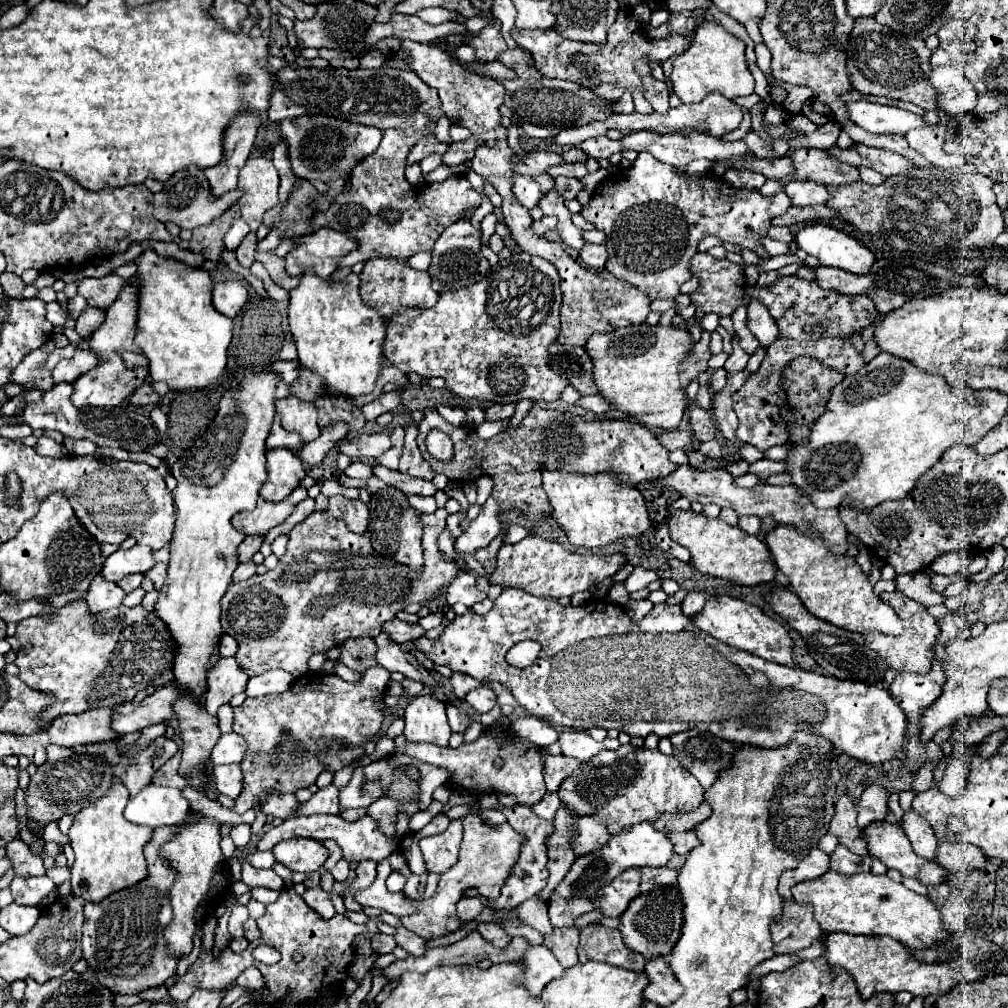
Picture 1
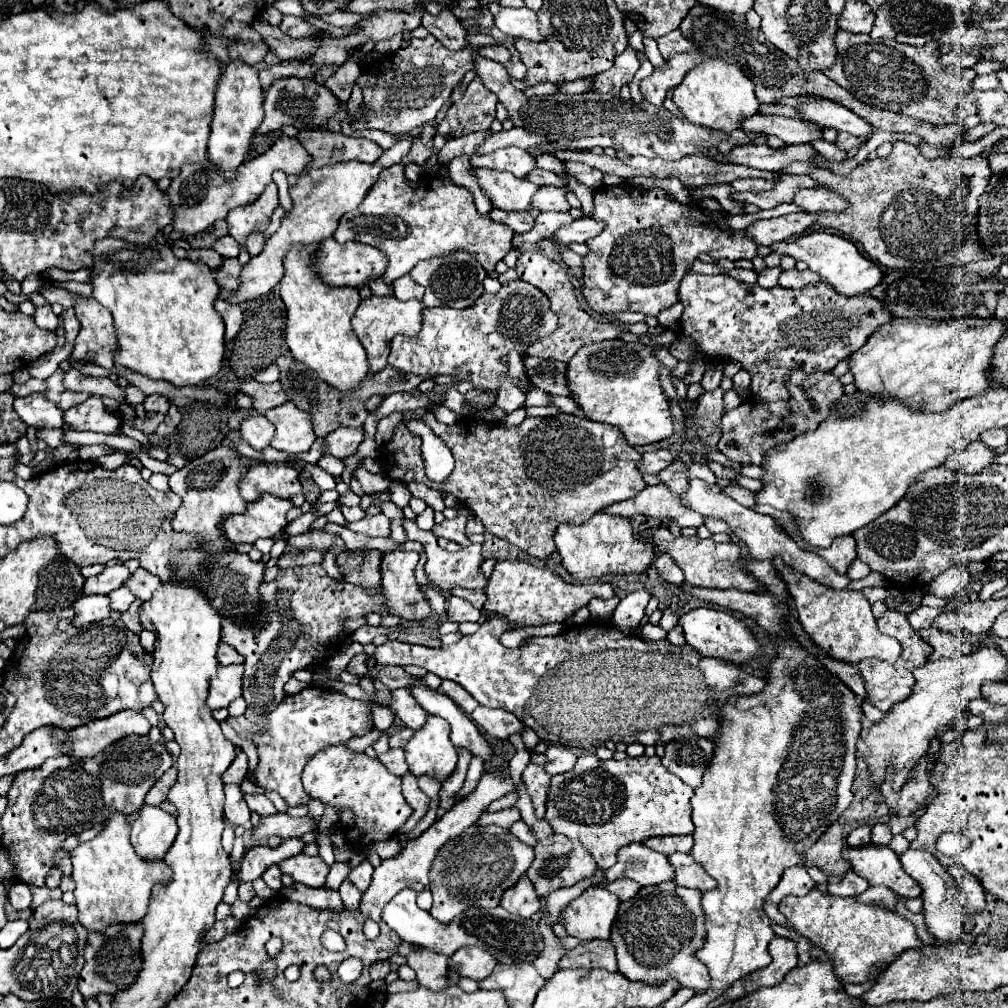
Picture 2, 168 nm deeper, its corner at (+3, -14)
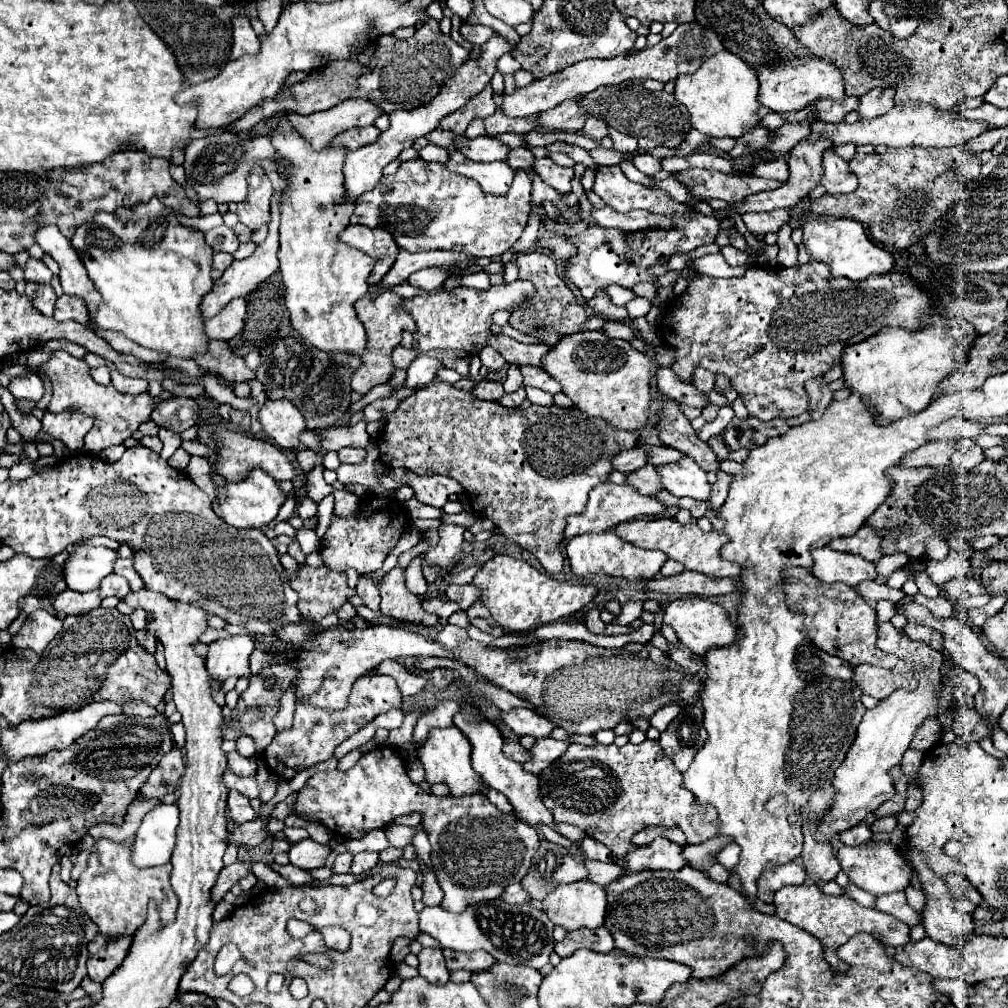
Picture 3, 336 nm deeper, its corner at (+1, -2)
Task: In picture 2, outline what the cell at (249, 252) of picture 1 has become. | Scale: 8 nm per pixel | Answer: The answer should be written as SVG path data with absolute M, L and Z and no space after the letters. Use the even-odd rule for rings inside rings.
M229 258L221 264L221 268L215 270L215 280L219 284L219 288L225 290L235 290L237 288L237 274L241 272L241 264L237 258Z

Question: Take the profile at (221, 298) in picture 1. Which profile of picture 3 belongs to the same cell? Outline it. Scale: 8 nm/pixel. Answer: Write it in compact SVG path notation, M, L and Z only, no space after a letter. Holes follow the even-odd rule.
M235 298L217 316L205 322L205 332L209 338L215 340L231 340L243 328L243 318L245 318L245 300Z

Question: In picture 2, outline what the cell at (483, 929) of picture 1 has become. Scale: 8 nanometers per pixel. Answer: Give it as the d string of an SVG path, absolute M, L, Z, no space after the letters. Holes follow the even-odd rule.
M461 948L449 958L449 968L455 970L459 976L467 976L471 980L487 978L495 968L493 956L489 956L481 948Z

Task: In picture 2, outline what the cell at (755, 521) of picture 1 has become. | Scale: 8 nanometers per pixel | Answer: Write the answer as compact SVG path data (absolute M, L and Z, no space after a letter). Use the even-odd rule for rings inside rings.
M707 518L705 520L705 526L707 526L707 530L709 532L727 532L731 538L734 538L735 535L731 532L731 528L725 524L725 522L721 522L721 520L715 520L715 518Z

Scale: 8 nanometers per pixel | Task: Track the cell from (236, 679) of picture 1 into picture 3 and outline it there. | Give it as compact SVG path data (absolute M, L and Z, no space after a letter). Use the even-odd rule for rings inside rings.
M231 636L227 640L217 640L209 644L207 652L207 670L213 680L225 682L227 678L247 678L249 670L249 656L253 652L253 638L251 636Z

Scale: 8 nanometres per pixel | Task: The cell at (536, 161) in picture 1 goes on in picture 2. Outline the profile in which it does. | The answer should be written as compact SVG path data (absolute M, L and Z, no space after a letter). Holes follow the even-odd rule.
M505 148L491 154L473 154L471 156L473 168L491 168L491 170L507 170L517 178L525 178L535 164L535 158L521 148Z

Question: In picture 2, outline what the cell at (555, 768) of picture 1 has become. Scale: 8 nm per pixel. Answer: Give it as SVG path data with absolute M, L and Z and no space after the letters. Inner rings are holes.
M527 764L523 770L523 780L527 786L527 792L531 796L535 816L541 820L545 814L545 800L547 800L547 790L549 790L549 774L535 764Z

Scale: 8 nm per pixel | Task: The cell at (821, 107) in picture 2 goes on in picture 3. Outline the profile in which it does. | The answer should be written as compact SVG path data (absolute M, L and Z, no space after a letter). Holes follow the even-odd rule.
M783 54L783 62L771 68L759 68L757 70L757 78L759 78L759 102L767 108L771 108L773 112L791 112L791 110L803 110L805 106L823 100L823 98L831 98L835 102L843 102L845 100L845 92L843 92L843 80L841 80L841 72L821 60L821 58L809 58L809 60L793 60L791 54Z

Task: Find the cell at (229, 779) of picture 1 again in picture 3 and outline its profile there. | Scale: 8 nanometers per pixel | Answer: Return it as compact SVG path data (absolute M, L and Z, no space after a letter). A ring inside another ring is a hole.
M229 790L227 808L229 808L229 816L231 816L231 820L235 820L237 824L255 820L255 810L251 808L249 798L243 796L243 794L239 794L239 792L235 792L235 790Z

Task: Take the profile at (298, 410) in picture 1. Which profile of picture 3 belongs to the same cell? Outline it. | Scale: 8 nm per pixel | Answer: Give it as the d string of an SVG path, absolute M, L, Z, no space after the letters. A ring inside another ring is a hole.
M267 400L259 410L259 422L265 434L281 448L303 450L303 442L299 440L301 432L305 432L305 420L301 412L289 400Z

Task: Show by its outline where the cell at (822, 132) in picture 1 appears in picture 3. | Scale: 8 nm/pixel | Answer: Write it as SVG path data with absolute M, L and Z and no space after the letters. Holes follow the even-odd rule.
M875 88L869 94L859 98L859 108L857 108L859 120L867 122L867 120L873 120L873 118L879 118L879 116L887 114L893 108L893 104L895 102L893 102L891 92L881 92L881 90Z

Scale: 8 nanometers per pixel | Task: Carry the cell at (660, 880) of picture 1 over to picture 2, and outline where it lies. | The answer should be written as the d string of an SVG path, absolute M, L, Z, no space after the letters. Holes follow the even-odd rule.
M613 880L613 882L607 882L607 884L601 884L605 890L613 892L619 900L631 900L637 890L641 888L639 884L633 884L633 880Z

